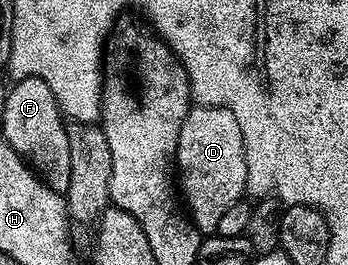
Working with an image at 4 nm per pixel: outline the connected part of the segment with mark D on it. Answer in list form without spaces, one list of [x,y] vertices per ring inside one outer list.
[[[190,106],[183,129],[179,129],[175,175],[188,218],[200,232],[216,232],[223,212],[246,194],[247,161],[235,113],[222,107]]]

